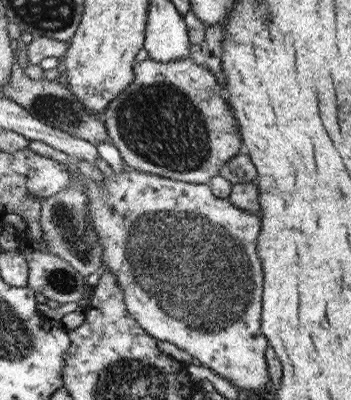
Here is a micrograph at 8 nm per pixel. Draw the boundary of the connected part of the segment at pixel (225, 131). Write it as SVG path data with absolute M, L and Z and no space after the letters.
M189 56L170 62L149 58L135 63L133 71L132 84L106 106L102 116L107 134L118 148L123 162L139 172L189 183L208 183L219 175L219 171L239 154L242 140L224 86L218 83L214 73L206 64L197 64Z

